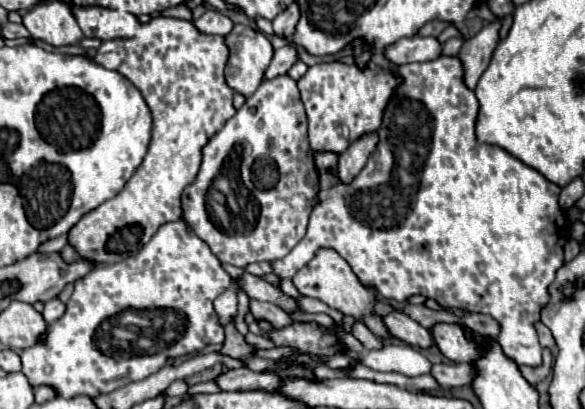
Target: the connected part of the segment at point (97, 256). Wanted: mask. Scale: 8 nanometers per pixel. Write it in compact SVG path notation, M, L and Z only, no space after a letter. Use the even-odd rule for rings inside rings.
M164 16L152 18L150 22L138 28L134 38L102 42L92 60L98 66L116 70L122 76L126 76L140 90L142 98L146 100L152 112L152 138L142 164L136 168L136 172L126 182L122 192L102 202L98 210L90 210L90 214L84 214L78 220L78 224L74 224L68 232L68 244L76 250L76 254L82 260L92 262L94 266L102 266L102 264L116 264L128 258L130 254L136 254L156 234L156 230L162 224L178 220L182 216L180 194L188 184L192 184L200 168L202 146L224 126L228 118L234 116L236 110L232 106L234 92L228 88L224 80L224 66L228 62L228 48L224 44L224 38L202 34L188 20L164 18Z

